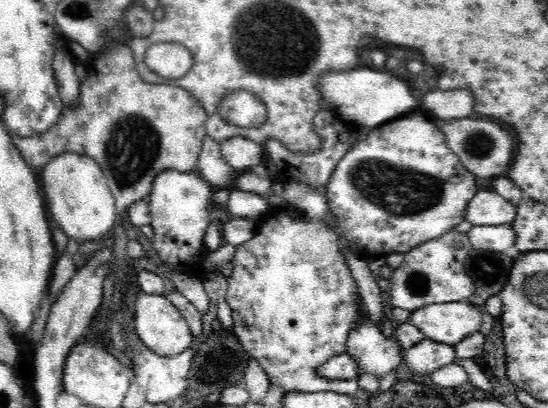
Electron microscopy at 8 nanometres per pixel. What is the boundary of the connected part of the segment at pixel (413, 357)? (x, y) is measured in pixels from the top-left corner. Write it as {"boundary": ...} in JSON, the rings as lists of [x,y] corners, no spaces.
{"boundary":[[[427,338],[411,348],[402,349],[402,356],[404,370],[411,371],[416,376],[431,375],[438,368],[456,362],[454,345]]]}

